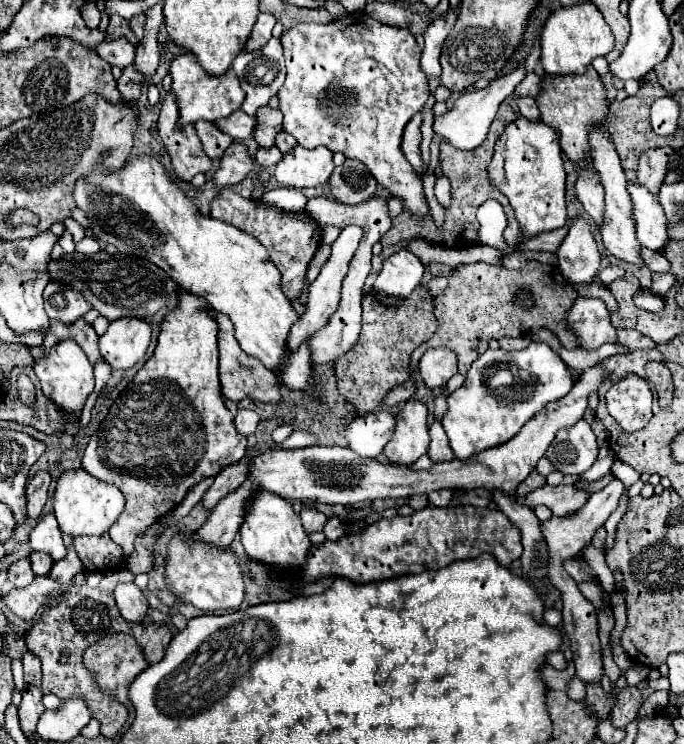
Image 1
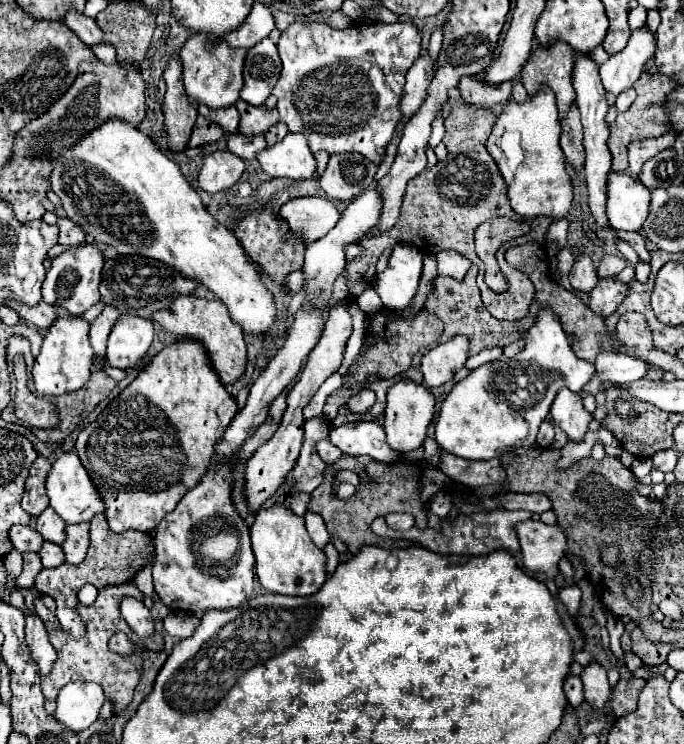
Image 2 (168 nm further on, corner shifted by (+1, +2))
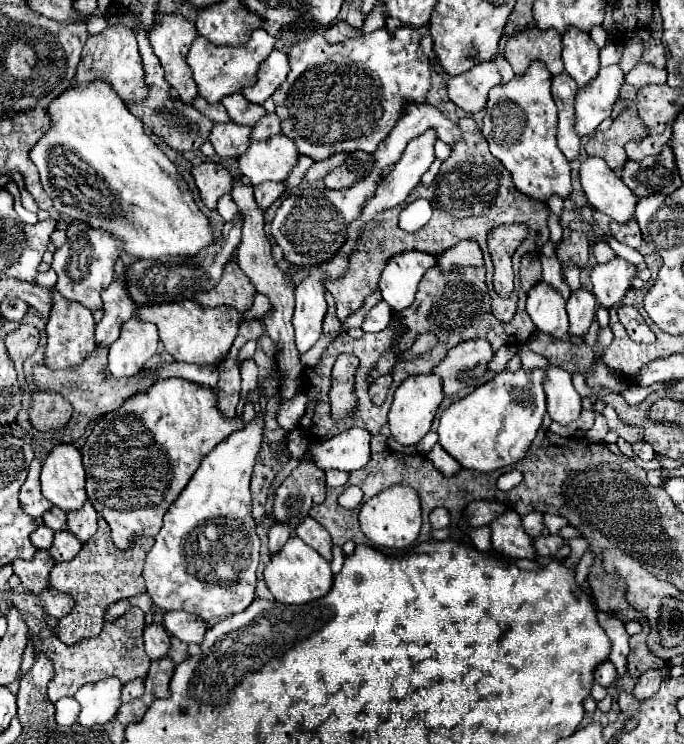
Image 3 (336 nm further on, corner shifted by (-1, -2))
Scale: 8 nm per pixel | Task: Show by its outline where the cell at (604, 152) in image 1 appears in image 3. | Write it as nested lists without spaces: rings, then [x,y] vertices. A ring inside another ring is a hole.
[[[568,31],[562,35],[562,45],[562,61],[566,73],[578,83],[580,89],[590,85],[600,69],[600,49],[594,45],[590,35],[582,35],[582,31]]]

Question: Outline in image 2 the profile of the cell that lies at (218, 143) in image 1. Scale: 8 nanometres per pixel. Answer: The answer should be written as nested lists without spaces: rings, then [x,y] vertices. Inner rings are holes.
[[[198,115],[198,121],[192,129],[192,135],[188,139],[188,147],[202,147],[202,145],[210,145],[216,143],[218,139],[224,137],[224,131],[220,125],[212,123],[210,119],[206,119],[204,115]]]

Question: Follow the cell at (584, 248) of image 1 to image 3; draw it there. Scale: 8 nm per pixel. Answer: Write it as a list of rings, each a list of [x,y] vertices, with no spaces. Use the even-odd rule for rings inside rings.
[[[580,287],[576,291],[572,291],[568,303],[568,317],[570,317],[570,335],[584,335],[590,327],[590,323],[594,321],[594,313],[596,313],[596,297]]]

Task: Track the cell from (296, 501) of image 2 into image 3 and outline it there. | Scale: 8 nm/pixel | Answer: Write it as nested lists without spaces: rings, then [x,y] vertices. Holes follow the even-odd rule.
[[[276,521],[276,523],[270,527],[270,533],[268,533],[268,537],[270,537],[270,551],[272,551],[272,553],[278,551],[278,549],[288,541],[290,535],[292,535],[290,525],[288,525],[286,521]]]

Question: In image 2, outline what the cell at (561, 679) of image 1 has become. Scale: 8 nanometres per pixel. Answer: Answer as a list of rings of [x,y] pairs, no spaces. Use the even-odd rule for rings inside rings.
[[[570,675],[566,679],[566,683],[564,683],[564,693],[566,693],[566,699],[570,701],[570,705],[572,707],[578,707],[584,701],[584,685],[582,685],[582,679]]]

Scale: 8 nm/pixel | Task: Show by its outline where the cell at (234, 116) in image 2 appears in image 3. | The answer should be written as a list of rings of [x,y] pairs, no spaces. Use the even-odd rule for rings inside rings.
[[[196,97],[196,99],[194,99],[194,107],[196,107],[202,115],[206,115],[210,121],[214,121],[214,123],[230,123],[230,117],[228,117],[228,113],[226,113],[226,109],[224,109],[222,103],[210,105],[210,103],[206,103],[202,97]]]

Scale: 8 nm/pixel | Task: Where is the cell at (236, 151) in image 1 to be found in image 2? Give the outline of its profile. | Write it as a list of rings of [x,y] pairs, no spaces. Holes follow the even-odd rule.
[[[214,151],[206,155],[204,165],[198,175],[198,185],[206,193],[218,193],[230,189],[242,177],[246,165],[240,157],[232,155],[230,151]]]

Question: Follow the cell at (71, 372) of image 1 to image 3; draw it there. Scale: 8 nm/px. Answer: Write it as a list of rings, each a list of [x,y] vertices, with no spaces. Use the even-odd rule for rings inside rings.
[[[54,291],[54,311],[50,313],[50,319],[46,323],[48,333],[48,345],[44,351],[44,365],[52,371],[56,369],[74,369],[82,365],[82,361],[94,351],[94,317],[92,311],[82,307],[80,303],[70,303]]]

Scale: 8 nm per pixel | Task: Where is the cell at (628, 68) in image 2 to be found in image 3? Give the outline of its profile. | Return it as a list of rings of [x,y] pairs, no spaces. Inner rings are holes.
[[[620,65],[602,67],[598,79],[578,91],[576,99],[576,131],[580,137],[592,135],[596,127],[610,117],[614,103],[620,97],[620,89],[626,81],[626,73]]]

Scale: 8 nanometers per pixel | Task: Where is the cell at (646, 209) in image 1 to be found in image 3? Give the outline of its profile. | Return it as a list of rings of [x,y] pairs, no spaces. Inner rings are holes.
[[[588,157],[580,165],[580,183],[596,211],[606,213],[616,223],[628,223],[634,219],[638,197],[606,165],[604,159]]]

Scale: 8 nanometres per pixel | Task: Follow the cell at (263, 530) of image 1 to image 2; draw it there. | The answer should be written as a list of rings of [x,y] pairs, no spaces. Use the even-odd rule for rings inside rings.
[[[272,505],[256,513],[250,527],[252,549],[256,555],[256,575],[260,585],[270,593],[306,597],[316,593],[328,579],[326,555],[306,533],[304,519],[294,515],[286,505]]]

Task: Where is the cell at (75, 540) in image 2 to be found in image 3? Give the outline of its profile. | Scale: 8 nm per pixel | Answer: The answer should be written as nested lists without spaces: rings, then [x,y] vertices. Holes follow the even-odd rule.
[[[86,503],[86,507],[82,507],[82,511],[70,511],[68,529],[80,543],[86,543],[94,537],[96,521],[98,521],[98,513],[94,511],[92,503]]]

